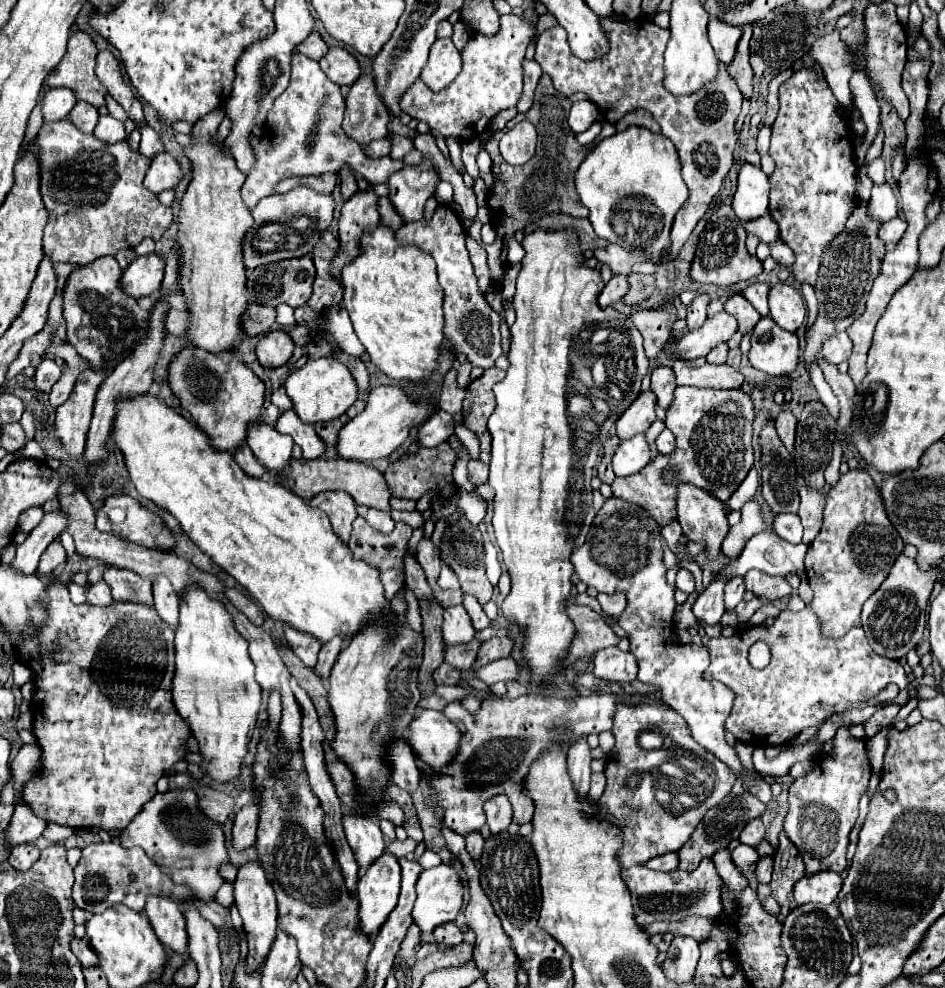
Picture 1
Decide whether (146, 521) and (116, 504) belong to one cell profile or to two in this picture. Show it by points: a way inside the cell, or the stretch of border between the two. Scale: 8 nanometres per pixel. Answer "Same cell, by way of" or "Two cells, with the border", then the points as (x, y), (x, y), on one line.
Same cell, by way of (132, 505)

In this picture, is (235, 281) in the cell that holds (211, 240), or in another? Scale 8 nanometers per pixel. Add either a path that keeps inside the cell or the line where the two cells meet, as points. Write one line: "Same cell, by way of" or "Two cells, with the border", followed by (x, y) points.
Same cell, by way of (216, 263)

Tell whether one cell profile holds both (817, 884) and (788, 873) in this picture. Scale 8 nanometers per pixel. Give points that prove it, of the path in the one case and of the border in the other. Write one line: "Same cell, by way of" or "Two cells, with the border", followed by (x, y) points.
Two cells, with the border (798, 906), (797, 902), (794, 902), (794, 884), (799, 879), (801, 879), (803, 875), (806, 874)

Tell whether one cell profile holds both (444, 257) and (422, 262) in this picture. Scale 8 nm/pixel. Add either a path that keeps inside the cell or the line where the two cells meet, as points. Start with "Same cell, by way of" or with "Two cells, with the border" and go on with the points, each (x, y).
Two cells, with the border (396, 232), (399, 241), (410, 243), (423, 249), (425, 253), (429, 253), (433, 257), (436, 263), (438, 280), (444, 291), (444, 339)

